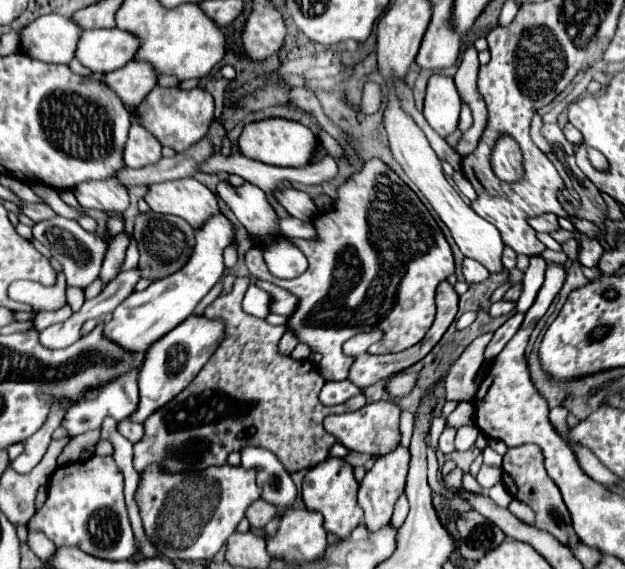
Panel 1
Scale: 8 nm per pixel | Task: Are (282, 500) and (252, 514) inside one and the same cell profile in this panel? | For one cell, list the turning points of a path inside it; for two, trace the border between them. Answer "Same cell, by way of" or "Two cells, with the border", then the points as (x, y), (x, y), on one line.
Two cells, with the border (261, 498), (263, 501), (276, 505), (278, 509), (278, 514), (264, 528)

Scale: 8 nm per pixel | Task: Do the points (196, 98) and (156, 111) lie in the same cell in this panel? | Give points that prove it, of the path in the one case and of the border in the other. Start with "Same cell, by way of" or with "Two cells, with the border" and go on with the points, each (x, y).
Same cell, by way of (173, 109)

